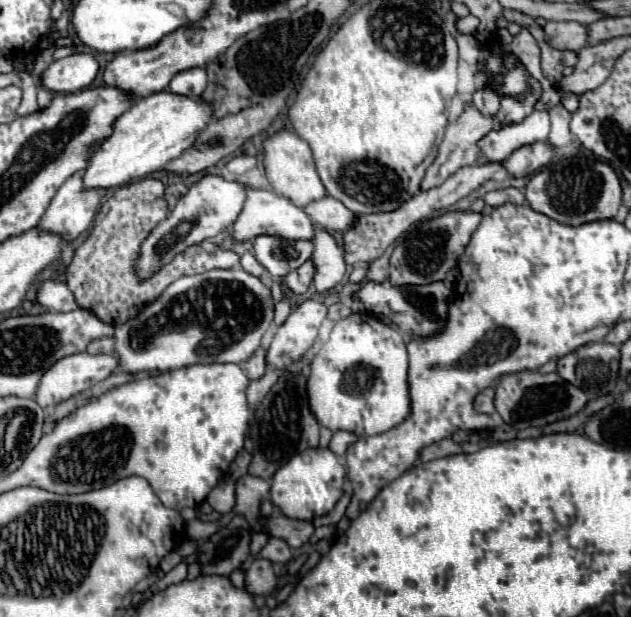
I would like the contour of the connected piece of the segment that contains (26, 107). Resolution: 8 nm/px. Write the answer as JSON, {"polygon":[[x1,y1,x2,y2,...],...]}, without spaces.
{"polygon":[[23,87,23,101,21,101,21,105,19,105,17,113,19,113,19,115,29,115,29,113,31,113,31,111,35,111,35,109,37,109,37,101,35,101,35,89,27,91,27,89]]}

